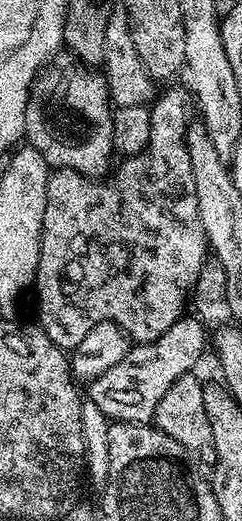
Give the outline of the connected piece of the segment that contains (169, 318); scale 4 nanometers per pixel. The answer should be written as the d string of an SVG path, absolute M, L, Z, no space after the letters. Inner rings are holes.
M187 88L168 89L159 94L156 100L152 102L152 114L150 115L150 139L148 145L138 155L133 157L124 157L123 160L115 166L116 189L112 185L103 185L103 180L87 177L84 173L79 173L73 169L52 169L48 175L46 183L46 211L42 215L42 231L40 232L40 254L38 255L38 267L36 268L36 279L34 290L36 289L36 309L40 312L38 324L44 330L45 335L65 351L72 351L76 345L82 342L86 333L90 331L95 324L103 321L112 321L121 332L127 335L133 342L143 343L153 341L170 327L179 317L185 316L186 306L189 304L192 291L196 287L196 280L200 278L200 272L204 262L209 260L210 250L208 240L202 227L202 219L198 219L198 195L194 191L194 175L190 163L190 151L188 150L188 127L193 124L194 117L194 98Z

